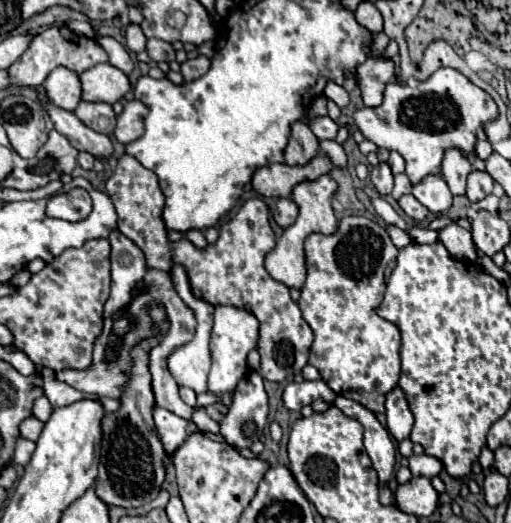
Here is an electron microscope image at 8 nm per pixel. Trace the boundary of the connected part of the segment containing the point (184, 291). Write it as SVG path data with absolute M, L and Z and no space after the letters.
M176 264L176 266L172 268L172 282L174 282L174 288L176 288L178 296L186 302L188 308L192 308L198 326L196 326L196 334L194 334L192 342L188 342L186 346L182 346L182 348L178 348L178 350L172 352L172 356L168 358L168 368L170 368L172 376L176 378L176 382L178 382L180 386L188 386L188 388L192 388L194 392L208 392L208 388L206 388L206 376L208 376L208 372L210 372L210 346L208 346L208 344L210 344L214 308L212 308L210 304L206 304L206 302L194 298L192 290L190 290L190 283L188 276L186 276L184 266Z

